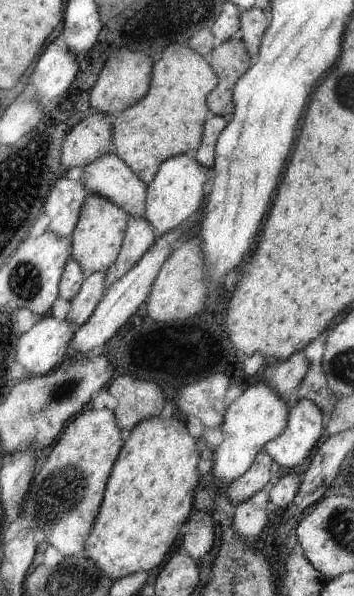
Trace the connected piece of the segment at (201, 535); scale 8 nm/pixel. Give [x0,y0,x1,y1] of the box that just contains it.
[181,510,216,561]

